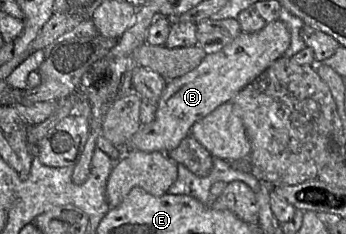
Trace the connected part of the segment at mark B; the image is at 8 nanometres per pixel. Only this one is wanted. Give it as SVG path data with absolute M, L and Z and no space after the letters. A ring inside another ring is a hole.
M282 20L274 21L256 33L241 32L223 50L209 54L193 71L170 81L157 102L152 123L142 126L121 148L122 155L129 150L162 152L175 149L190 135L192 126L255 80L274 61L284 56L290 46L290 33Z

